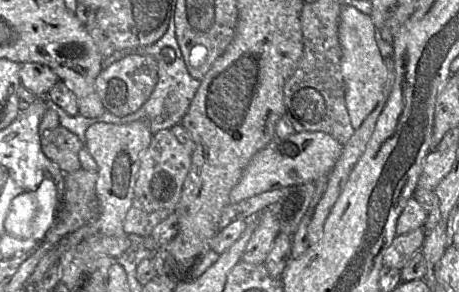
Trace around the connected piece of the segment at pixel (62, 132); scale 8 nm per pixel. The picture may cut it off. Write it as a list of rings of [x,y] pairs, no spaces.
[[[62,125],[42,135],[40,145],[44,155],[56,164],[63,174],[81,168],[78,153],[85,145],[77,135]]]

